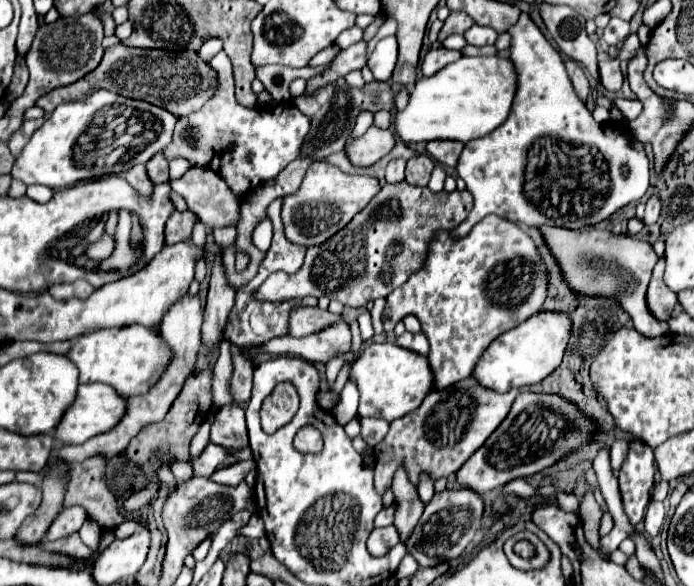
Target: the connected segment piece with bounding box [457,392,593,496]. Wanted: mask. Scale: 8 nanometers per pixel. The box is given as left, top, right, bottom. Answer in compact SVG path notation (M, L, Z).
M523 392L515 398L507 418L487 438L487 442L457 470L457 484L469 488L479 496L497 486L505 486L509 480L525 478L545 470L561 460L571 450L579 448L591 438L593 424L585 418L577 406L559 400L559 396L539 396Z

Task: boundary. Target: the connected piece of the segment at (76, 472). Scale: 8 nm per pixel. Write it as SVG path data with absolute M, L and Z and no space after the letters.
M95 456L83 464L73 464L69 470L69 482L65 492L65 508L81 506L87 518L97 522L103 530L113 530L125 516L119 510L115 496L105 484L105 458Z

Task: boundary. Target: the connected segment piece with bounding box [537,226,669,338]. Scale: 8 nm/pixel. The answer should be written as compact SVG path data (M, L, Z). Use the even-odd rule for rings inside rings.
M537 226L541 232L541 238L553 258L559 262L559 268L563 272L563 280L571 286L571 292L577 296L603 296L603 298L615 298L617 304L633 318L635 328L649 338L665 336L669 334L667 322L659 322L647 312L645 294L647 284L651 278L651 270L655 266L657 254L653 252L649 242L631 238L627 234L613 234L607 230L569 230L569 228L557 228L557 226Z

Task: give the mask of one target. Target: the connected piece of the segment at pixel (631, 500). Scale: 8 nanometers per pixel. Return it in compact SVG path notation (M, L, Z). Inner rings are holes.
M633 440L627 460L619 470L619 488L623 494L623 506L631 524L639 524L649 504L649 488L653 486L655 460L653 448Z

